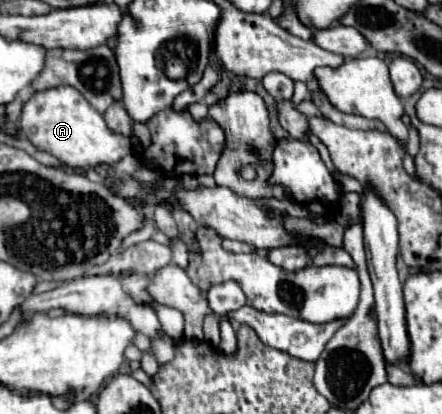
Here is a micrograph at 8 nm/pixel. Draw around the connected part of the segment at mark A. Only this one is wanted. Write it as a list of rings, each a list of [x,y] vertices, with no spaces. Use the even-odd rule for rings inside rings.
[[[70,85],[52,87],[46,91],[34,93],[22,109],[20,129],[28,137],[28,141],[50,155],[54,155],[60,163],[76,169],[90,169],[98,165],[114,165],[132,149],[132,141],[126,135],[114,133],[100,111],[96,111],[80,91]]]

